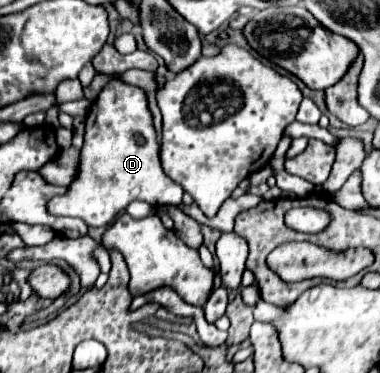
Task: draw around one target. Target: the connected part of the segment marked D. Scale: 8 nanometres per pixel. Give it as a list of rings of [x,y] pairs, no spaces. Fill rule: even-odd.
[[[118,76],[110,78],[102,92],[98,94],[96,102],[90,108],[90,114],[86,118],[86,142],[80,156],[80,170],[76,180],[70,184],[68,192],[64,196],[54,196],[48,200],[46,208],[54,216],[74,216],[84,220],[88,226],[108,226],[132,200],[144,200],[158,206],[176,206],[182,202],[182,186],[172,182],[162,166],[160,166],[160,154],[156,144],[156,130],[152,124],[152,112],[148,108],[148,96],[142,88],[122,82]]]

